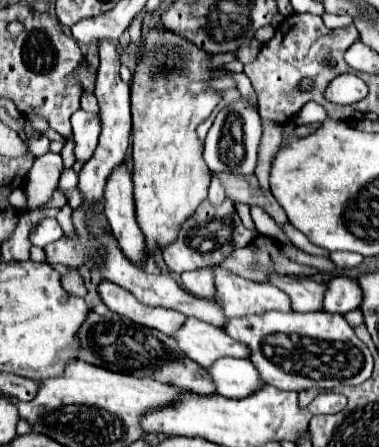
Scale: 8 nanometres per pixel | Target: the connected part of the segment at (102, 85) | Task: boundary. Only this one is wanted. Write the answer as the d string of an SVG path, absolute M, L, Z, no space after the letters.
M100 40L100 68L98 68L98 76L96 76L96 98L100 104L100 120L102 120L102 134L100 134L100 142L98 148L94 152L94 156L84 164L80 176L80 190L84 192L84 202L86 204L94 204L102 198L104 194L104 186L106 180L110 176L110 172L114 170L114 166L118 166L124 156L126 156L126 148L130 144L128 136L130 136L130 128L132 128L132 118L130 118L130 86L126 82L122 82L118 68L120 68L120 54L116 50L116 46L108 40Z

